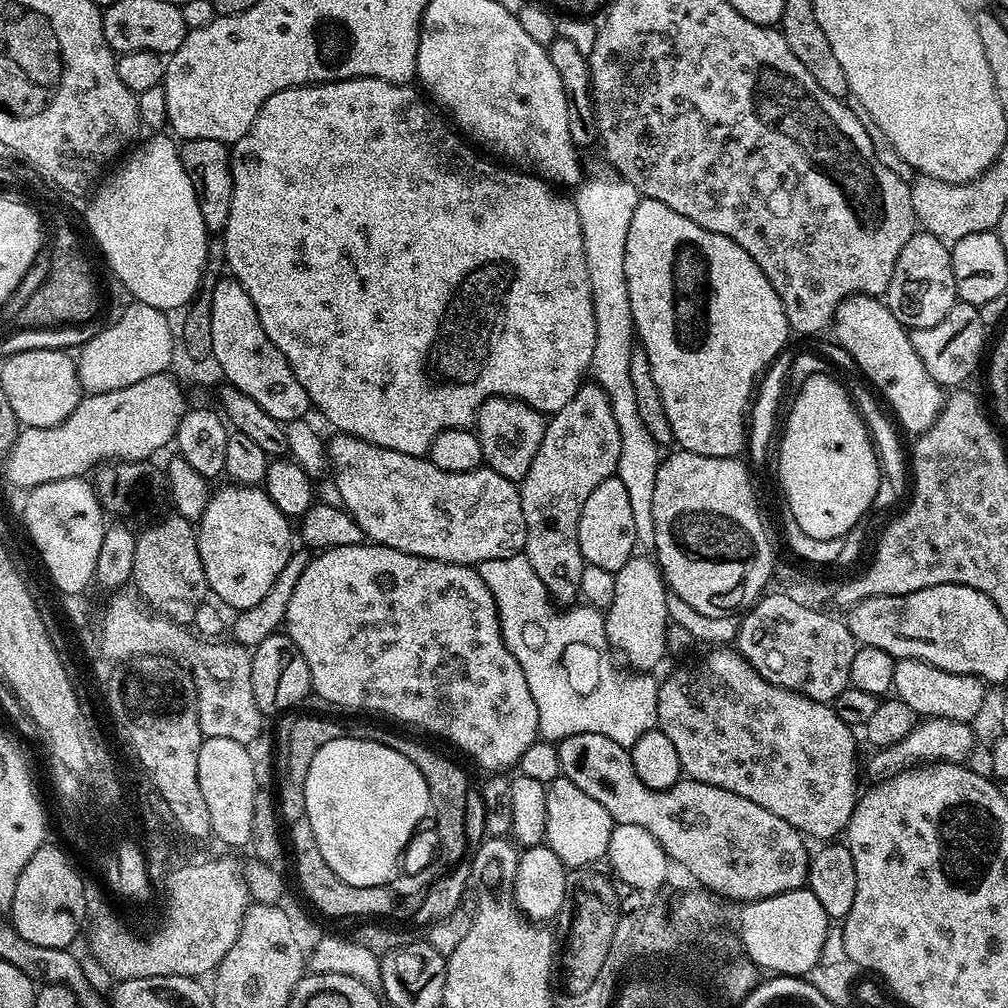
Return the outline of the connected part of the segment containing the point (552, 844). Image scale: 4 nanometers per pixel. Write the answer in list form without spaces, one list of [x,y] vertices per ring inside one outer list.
[[[562,774],[555,782],[547,785],[546,794],[546,830],[543,843],[564,863],[565,869],[596,866],[607,857],[610,846],[610,834],[614,821],[606,809],[595,798],[590,798],[586,790],[578,790]]]

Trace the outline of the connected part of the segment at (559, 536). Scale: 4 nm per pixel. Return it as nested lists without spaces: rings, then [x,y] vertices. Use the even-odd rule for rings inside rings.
[[[584,382],[569,404],[562,406],[562,410],[551,413],[544,425],[542,446],[538,446],[538,454],[534,454],[530,470],[526,470],[526,478],[519,481],[522,518],[526,518],[526,546],[523,555],[527,556],[530,566],[534,566],[534,574],[542,578],[542,586],[546,586],[549,596],[557,605],[572,606],[577,603],[585,567],[582,550],[578,546],[578,518],[582,518],[582,506],[586,506],[586,498],[590,498],[594,486],[616,475],[621,450],[622,442],[616,415],[612,412],[612,401],[600,389],[599,384]]]

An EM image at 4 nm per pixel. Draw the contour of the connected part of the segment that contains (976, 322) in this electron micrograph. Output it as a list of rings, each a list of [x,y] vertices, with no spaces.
[[[958,302],[950,310],[950,314],[946,314],[946,318],[942,318],[942,322],[938,322],[938,326],[926,326],[925,328],[911,329],[910,339],[914,348],[914,354],[918,354],[918,358],[922,366],[926,368],[926,374],[930,378],[934,378],[934,382],[939,384],[945,390],[956,390],[964,384],[976,372],[976,367],[981,367],[982,357],[986,352],[986,344],[984,348],[984,332],[986,326],[980,317],[980,310],[977,305],[965,304]]]

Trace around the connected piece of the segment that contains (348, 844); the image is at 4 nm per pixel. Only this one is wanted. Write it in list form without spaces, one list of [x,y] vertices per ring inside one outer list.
[[[351,734],[326,742],[326,746],[314,754],[312,770],[306,774],[304,797],[304,814],[314,830],[318,850],[322,850],[322,858],[326,858],[326,866],[330,866],[342,882],[350,882],[350,886],[378,886],[393,879],[395,872],[392,871],[404,847],[411,842],[424,815],[427,817],[430,812],[430,790],[426,786],[426,778],[422,778],[422,770],[418,770],[406,754],[398,754],[398,750],[382,746],[382,742],[365,737],[363,740]]]

